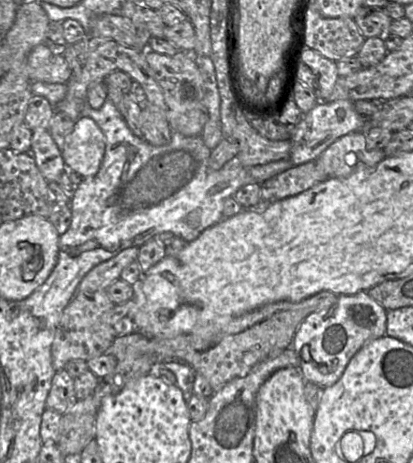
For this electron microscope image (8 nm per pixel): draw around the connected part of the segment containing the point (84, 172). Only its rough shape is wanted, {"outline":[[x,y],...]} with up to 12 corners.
{"outline":[[80,116],[65,141],[68,169],[95,175],[105,154],[104,133]]}

